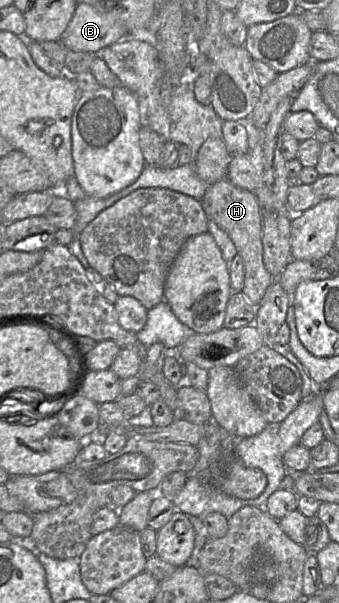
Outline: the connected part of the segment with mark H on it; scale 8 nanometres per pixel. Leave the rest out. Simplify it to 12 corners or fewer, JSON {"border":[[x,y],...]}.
{"border":[[225,177],[207,187],[208,220],[242,257],[241,292],[258,306],[275,279],[263,263],[256,197]]}

